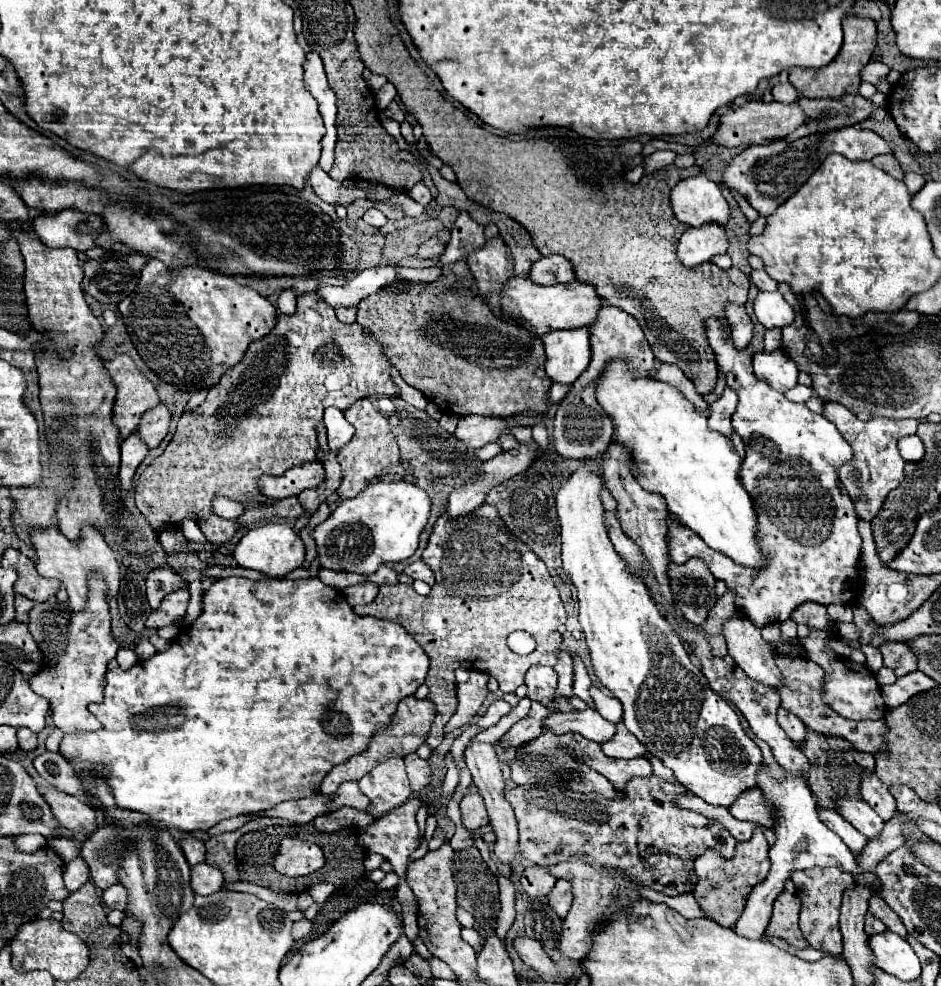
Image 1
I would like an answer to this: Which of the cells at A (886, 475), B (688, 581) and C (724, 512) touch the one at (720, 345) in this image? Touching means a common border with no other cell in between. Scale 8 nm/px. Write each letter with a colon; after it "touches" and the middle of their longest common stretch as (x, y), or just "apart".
A: touches (844, 464)
B: touches (699, 558)
C: touches (757, 533)

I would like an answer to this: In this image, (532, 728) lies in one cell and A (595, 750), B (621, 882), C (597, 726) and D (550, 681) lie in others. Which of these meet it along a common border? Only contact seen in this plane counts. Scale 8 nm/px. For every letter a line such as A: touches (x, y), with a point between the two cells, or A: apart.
A: touches (531, 739)
B: apart
C: touches (547, 717)
D: touches (546, 705)

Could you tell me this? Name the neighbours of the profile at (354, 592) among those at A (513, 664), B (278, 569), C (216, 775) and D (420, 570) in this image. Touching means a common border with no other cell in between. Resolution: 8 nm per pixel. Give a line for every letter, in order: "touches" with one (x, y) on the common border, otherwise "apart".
A: touches (368, 603)
B: apart
C: touches (346, 599)
D: apart

